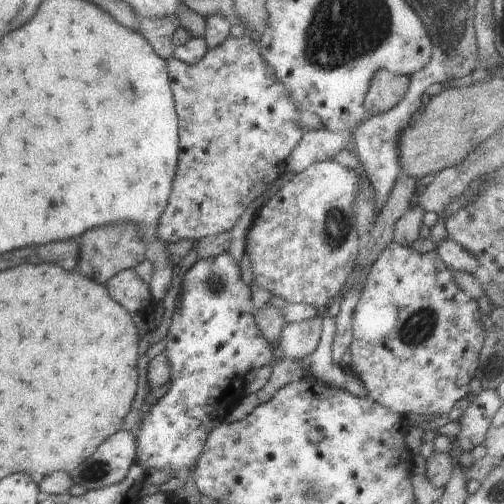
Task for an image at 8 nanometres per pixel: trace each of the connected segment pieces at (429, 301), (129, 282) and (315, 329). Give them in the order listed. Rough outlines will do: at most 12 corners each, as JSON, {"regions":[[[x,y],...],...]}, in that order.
{"regions":[[[394,241],[347,370],[401,415],[448,415],[486,330],[436,251]],[[135,269],[105,282],[139,334],[156,329],[151,288]],[[318,315],[282,328],[284,358],[308,359],[322,336]]]}

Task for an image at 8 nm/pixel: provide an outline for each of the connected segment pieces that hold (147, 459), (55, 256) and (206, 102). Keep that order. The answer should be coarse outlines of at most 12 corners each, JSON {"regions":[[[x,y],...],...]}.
{"regions":[[[228,252],[185,273],[137,463],[194,472],[274,344]],[[77,239],[24,247],[18,264],[50,263],[64,270],[77,268]],[[259,44],[167,60],[180,154],[156,238],[230,231],[304,130]]]}

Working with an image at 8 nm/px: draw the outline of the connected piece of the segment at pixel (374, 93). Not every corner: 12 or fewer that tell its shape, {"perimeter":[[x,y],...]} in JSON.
{"perimeter":[[378,69],[364,97],[368,115],[404,98],[410,76]]}

